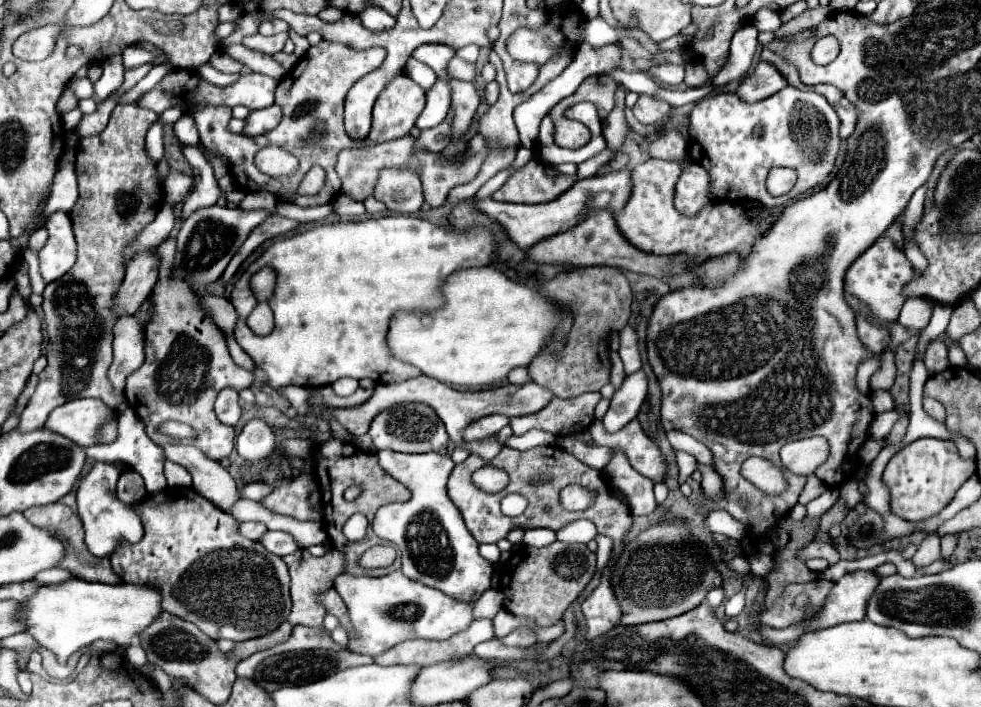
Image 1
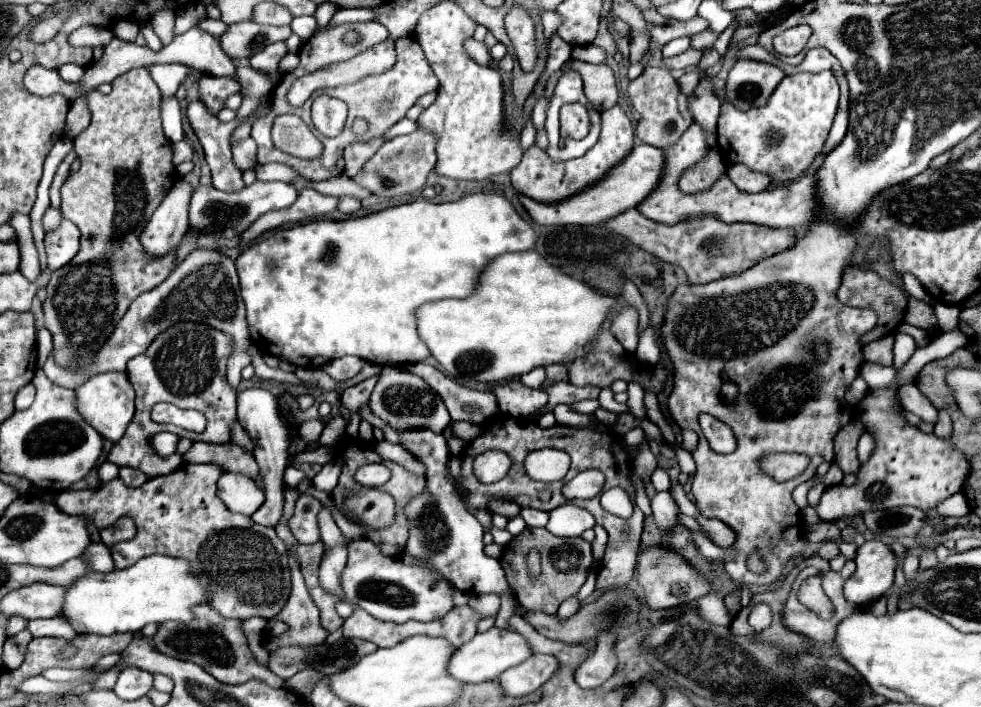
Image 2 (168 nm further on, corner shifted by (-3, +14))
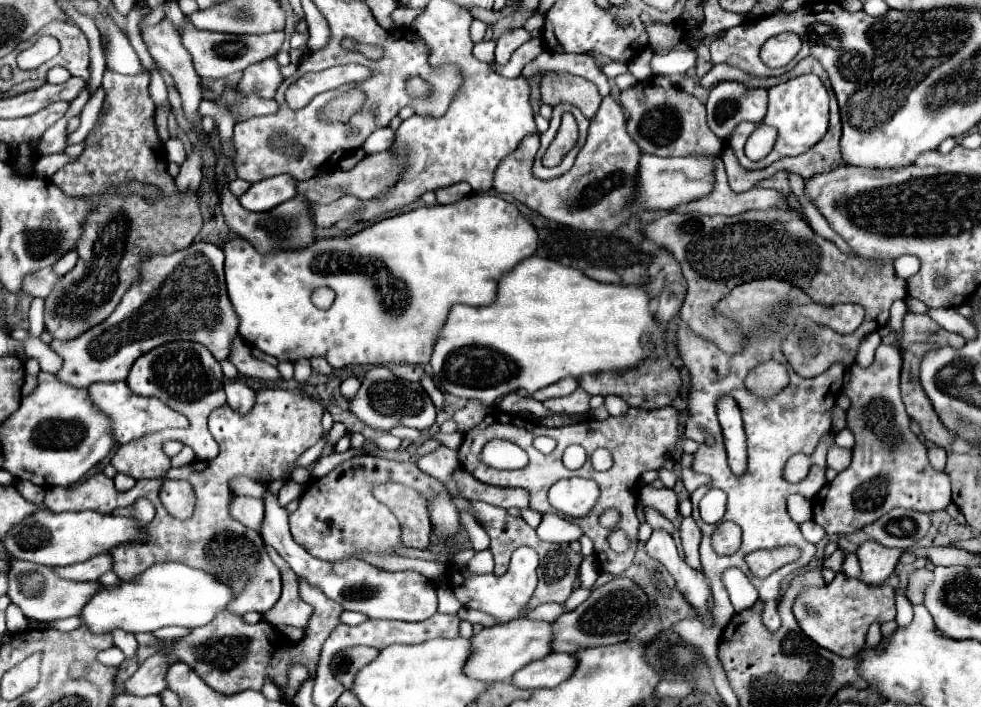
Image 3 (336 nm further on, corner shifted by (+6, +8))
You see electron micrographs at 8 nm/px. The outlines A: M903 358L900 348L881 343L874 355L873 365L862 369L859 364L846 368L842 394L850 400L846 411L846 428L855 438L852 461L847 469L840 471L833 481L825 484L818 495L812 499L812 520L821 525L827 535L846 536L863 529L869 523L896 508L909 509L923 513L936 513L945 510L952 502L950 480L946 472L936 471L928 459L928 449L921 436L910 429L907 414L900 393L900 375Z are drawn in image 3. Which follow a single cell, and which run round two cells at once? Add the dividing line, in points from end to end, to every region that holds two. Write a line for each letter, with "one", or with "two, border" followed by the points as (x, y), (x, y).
A: one

